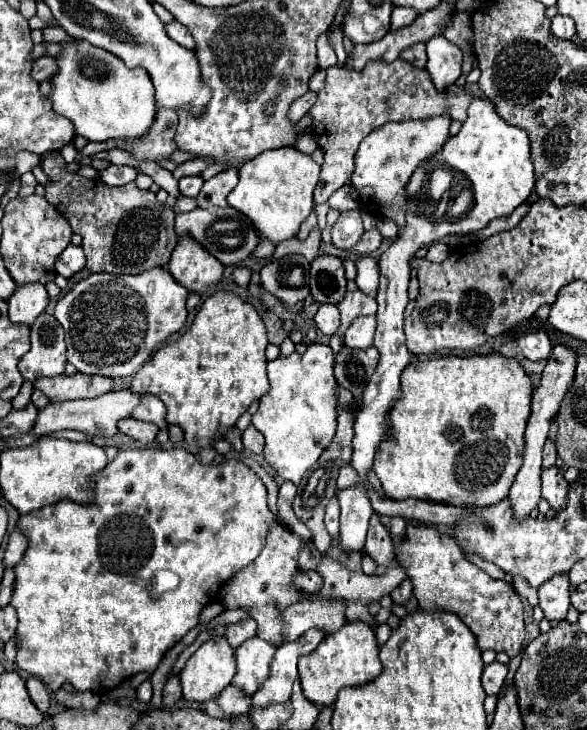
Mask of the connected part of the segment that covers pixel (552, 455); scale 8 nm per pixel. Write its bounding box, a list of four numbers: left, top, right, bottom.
[542,439,558,467]

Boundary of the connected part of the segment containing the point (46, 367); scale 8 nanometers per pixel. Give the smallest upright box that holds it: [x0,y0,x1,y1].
[18,313,66,381]

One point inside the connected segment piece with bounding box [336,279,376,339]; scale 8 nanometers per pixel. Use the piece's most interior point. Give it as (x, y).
(356, 303)

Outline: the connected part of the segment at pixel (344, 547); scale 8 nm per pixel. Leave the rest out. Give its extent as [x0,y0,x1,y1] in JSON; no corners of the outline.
[336,483,374,555]

